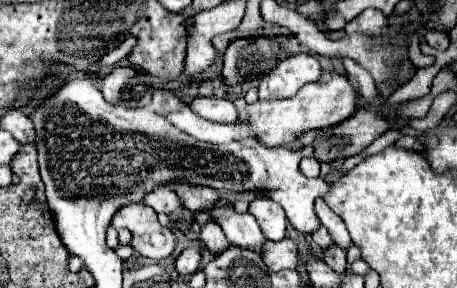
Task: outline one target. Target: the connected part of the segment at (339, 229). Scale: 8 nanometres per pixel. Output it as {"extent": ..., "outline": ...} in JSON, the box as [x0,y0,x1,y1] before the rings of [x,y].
{"extent":[314,197,352,249],"outline":[[[320,197],[314,201],[314,211],[316,211],[320,223],[330,231],[332,241],[334,241],[336,245],[340,245],[342,249],[348,249],[348,247],[352,245],[352,239],[350,239],[350,235],[348,235],[348,229],[346,229],[346,225],[344,225],[344,221],[342,221],[336,213],[332,213],[330,207],[328,207],[328,205],[324,203],[324,199],[320,199]]]}

